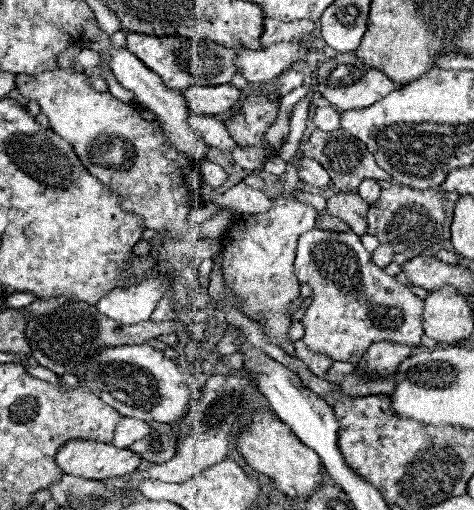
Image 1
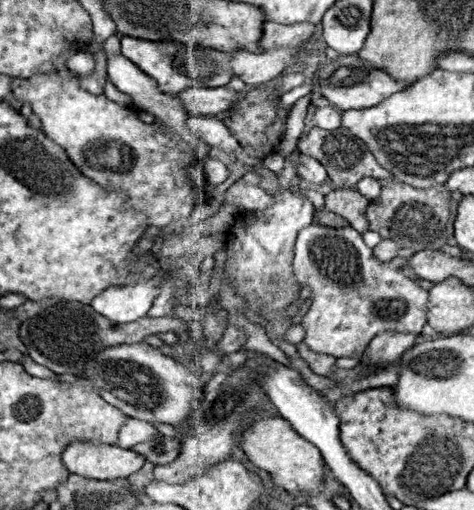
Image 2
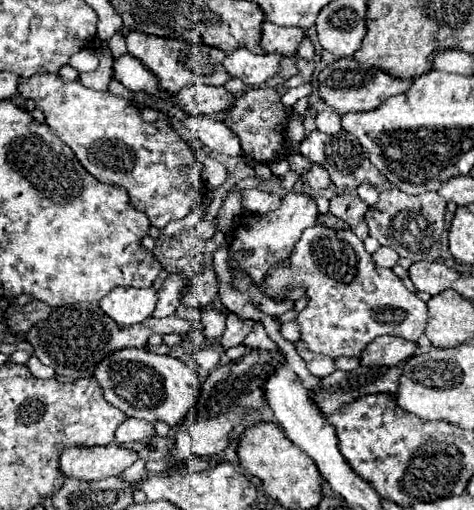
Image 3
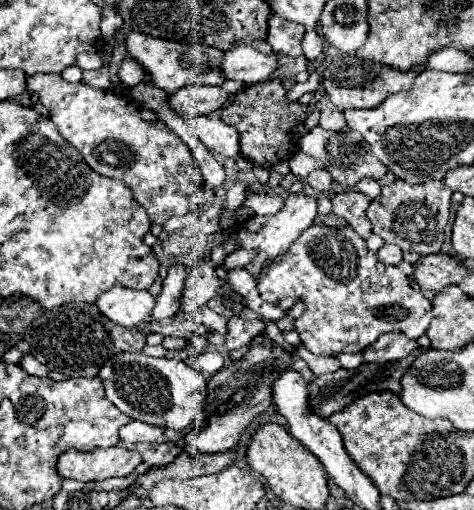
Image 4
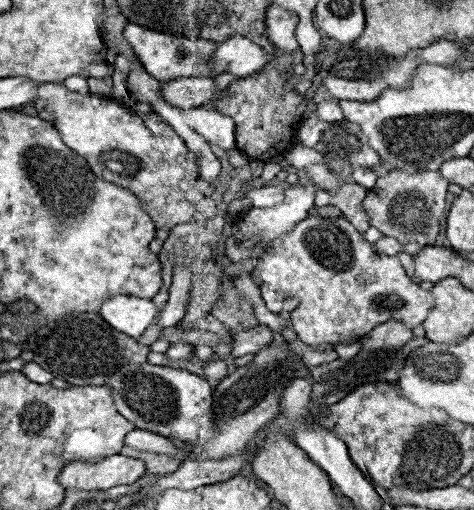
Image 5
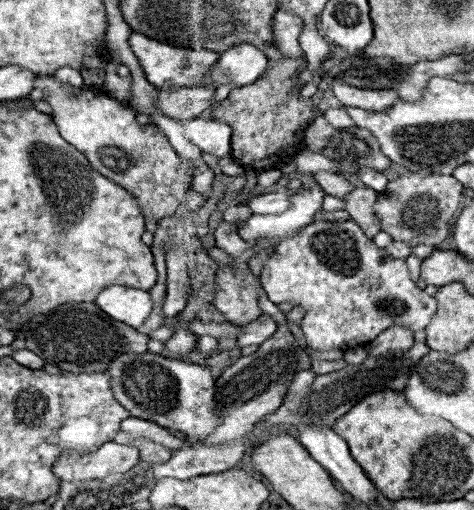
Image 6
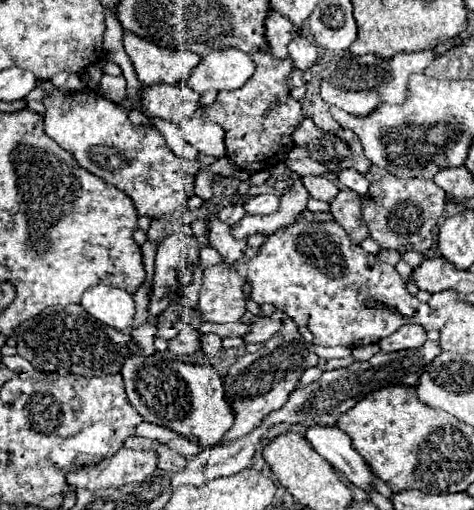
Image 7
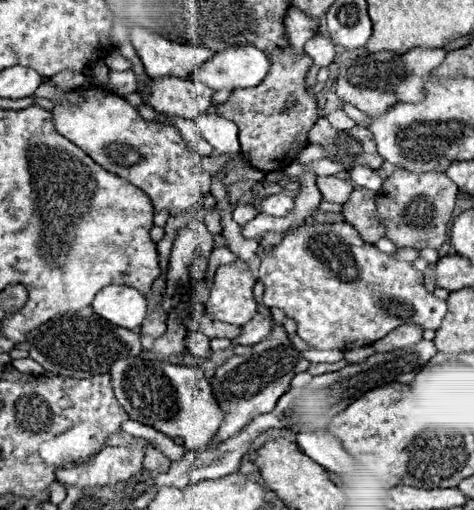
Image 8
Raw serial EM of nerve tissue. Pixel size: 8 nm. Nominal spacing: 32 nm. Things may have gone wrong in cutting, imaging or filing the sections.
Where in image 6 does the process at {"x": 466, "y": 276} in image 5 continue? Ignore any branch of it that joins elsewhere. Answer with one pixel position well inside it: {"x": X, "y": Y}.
{"x": 439, "y": 268}

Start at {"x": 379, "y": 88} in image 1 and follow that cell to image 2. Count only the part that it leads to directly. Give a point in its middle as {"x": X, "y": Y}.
{"x": 348, "y": 85}

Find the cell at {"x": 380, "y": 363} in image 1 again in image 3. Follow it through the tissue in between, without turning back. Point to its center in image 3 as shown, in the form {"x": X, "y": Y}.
{"x": 386, "y": 351}

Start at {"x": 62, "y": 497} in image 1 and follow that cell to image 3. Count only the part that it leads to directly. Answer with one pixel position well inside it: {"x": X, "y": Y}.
{"x": 77, "y": 503}

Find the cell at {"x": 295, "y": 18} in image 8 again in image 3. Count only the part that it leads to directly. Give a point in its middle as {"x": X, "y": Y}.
{"x": 285, "y": 40}

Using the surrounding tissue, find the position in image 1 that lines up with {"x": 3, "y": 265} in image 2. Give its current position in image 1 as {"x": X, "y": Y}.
{"x": 13, "y": 263}

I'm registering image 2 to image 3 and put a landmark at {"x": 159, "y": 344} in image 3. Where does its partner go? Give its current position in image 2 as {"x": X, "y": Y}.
{"x": 157, "y": 343}

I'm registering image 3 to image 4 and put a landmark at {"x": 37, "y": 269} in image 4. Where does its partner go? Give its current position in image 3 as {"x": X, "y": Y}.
{"x": 39, "y": 270}

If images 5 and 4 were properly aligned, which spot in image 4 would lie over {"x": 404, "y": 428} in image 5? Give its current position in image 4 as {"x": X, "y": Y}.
{"x": 408, "y": 436}

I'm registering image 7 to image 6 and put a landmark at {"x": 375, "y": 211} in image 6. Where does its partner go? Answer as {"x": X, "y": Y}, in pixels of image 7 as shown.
{"x": 359, "y": 215}

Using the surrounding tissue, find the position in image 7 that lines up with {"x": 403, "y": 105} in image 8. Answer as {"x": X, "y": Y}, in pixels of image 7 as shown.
{"x": 390, "y": 109}

